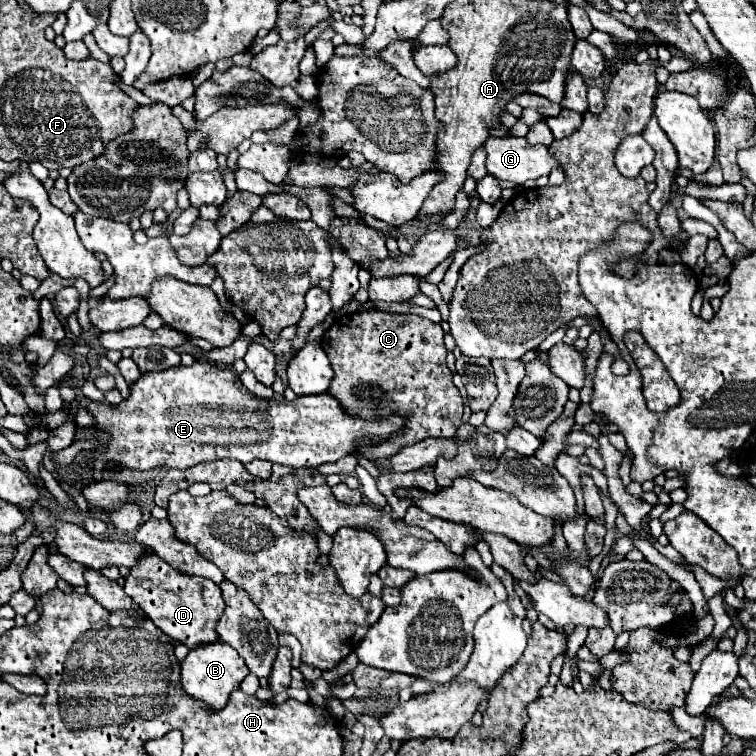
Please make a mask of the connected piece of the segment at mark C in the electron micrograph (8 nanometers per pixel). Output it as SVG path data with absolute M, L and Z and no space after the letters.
M384 310L342 316L334 320L334 324L324 332L322 348L328 354L334 370L330 394L336 396L352 416L360 416L364 420L388 414L406 416L406 426L398 434L392 434L386 442L370 448L362 444L358 452L364 458L370 458L374 462L376 458L394 456L394 452L398 452L402 444L416 444L418 440L426 440L430 436L450 438L456 434L458 426L462 424L462 398L452 382L452 372L446 366L446 346L442 338L444 332L440 324L414 314L390 314Z

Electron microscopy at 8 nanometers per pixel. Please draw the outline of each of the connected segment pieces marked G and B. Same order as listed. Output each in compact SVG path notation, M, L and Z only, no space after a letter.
M516 136L488 138L484 150L488 174L518 186L530 178L548 176L550 170L558 166L556 158L548 154L546 146L532 146L524 138Z
M224 642L202 644L202 648L194 648L182 660L182 688L196 700L210 704L214 710L224 708L232 690L240 686L240 682L250 674L242 656Z

